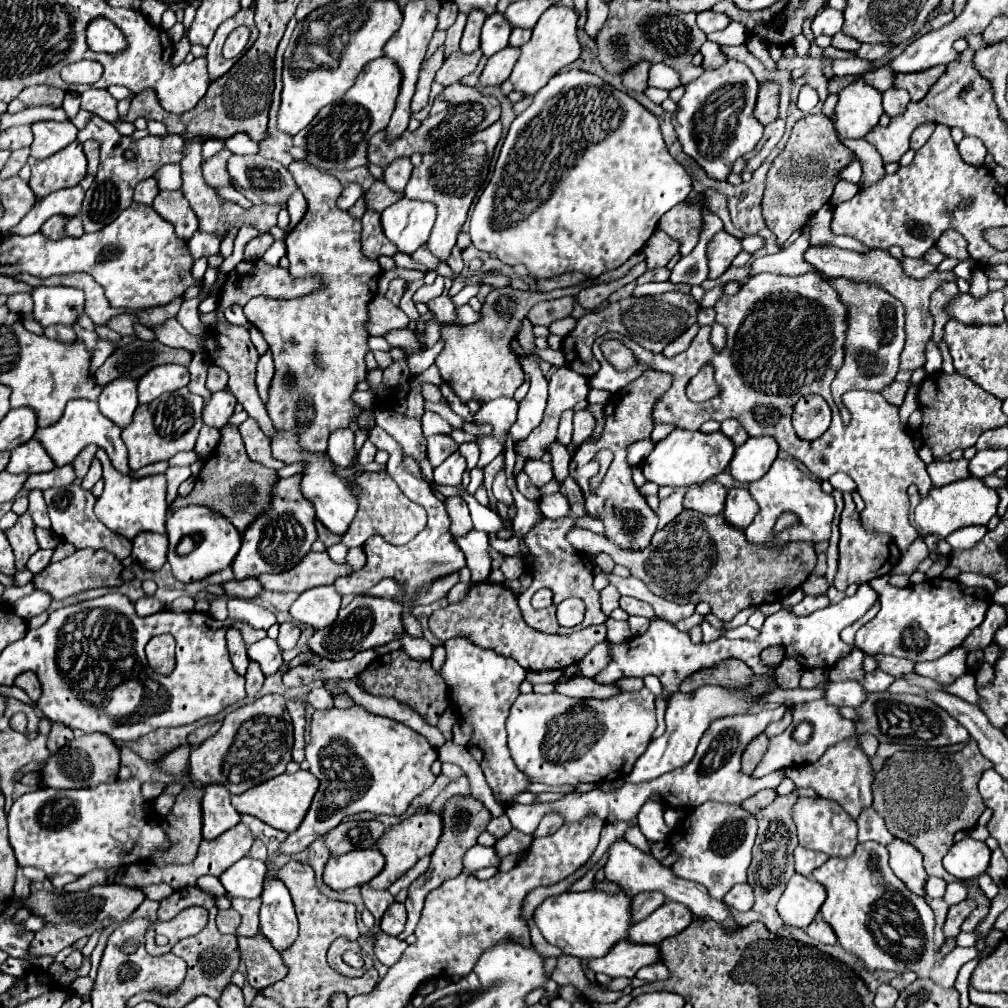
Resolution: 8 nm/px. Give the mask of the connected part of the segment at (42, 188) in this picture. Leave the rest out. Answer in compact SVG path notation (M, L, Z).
M72 142L46 160L28 158L28 164L32 168L28 184L38 198L44 198L60 188L76 186L86 176L86 156L80 142Z

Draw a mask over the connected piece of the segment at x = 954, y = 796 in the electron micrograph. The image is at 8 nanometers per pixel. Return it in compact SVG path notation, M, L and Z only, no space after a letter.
M970 740L962 752L898 752L886 760L884 768L876 772L872 792L874 808L886 820L886 828L902 840L908 840L924 854L924 868L928 876L940 876L946 882L956 880L946 872L942 858L954 844L958 830L970 830L976 826L984 802L978 794L978 780L984 770L992 766L986 760L974 740Z

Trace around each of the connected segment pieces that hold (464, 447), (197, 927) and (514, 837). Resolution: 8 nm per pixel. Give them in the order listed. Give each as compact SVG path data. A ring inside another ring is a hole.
M464 442L464 444L460 444L458 452L466 458L466 462L468 462L468 470L472 470L472 468L478 464L480 450L478 450L478 444L476 444L476 442Z
M190 906L190 908L182 910L180 916L174 916L168 922L154 922L154 924L150 924L150 928L146 932L146 950L148 950L148 954L160 956L160 954L170 952L170 948L178 940L198 934L204 928L206 920L208 920L208 910L204 910L200 906ZM156 934L164 934L168 938L168 944L158 946L156 940L154 940Z
M512 830L508 836L500 838L494 844L494 850L498 854L498 860L502 860L508 854L522 854L530 844L532 844L532 836L522 834L520 830Z

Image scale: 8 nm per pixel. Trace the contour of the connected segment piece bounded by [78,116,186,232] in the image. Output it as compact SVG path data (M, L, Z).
M94 116L84 130L78 132L78 140L96 140L100 142L100 168L96 174L96 182L86 190L82 210L80 210L80 220L84 222L86 232L96 232L104 226L108 226L112 220L120 216L122 210L126 210L132 202L132 192L138 182L154 176L164 164L170 162L180 162L184 158L184 148L186 140L176 134L166 134L166 136L146 136L142 140L132 140L130 136L118 134L118 130L106 122Z

